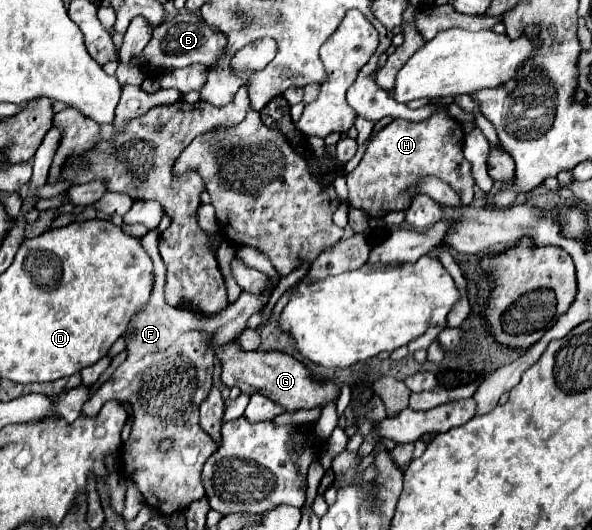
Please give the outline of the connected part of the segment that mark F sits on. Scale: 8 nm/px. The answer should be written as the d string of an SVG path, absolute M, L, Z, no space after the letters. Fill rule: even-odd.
M157 228L149 230L139 240L141 240L141 246L145 248L145 252L153 260L155 280L153 280L151 298L135 314L135 318L131 318L131 324L127 326L127 334L125 334L127 360L113 372L113 376L91 398L95 400L95 404L101 404L101 394L115 394L115 396L119 396L119 400L125 400L125 402L131 404L131 408L135 412L135 418L133 418L133 426L131 426L131 436L121 446L123 476L131 478L137 484L139 492L145 498L145 504L149 504L151 508L157 508L163 514L175 514L175 512L179 512L179 506L187 506L193 500L199 500L199 498L205 496L205 490L203 490L203 484L201 484L201 470L203 470L205 460L217 450L217 442L211 436L207 436L207 432L199 424L199 404L207 398L207 394L209 394L209 390L213 386L215 354L211 354L211 350L215 350L215 346L219 346L223 342L229 342L229 340L237 338L247 328L247 320L255 312L261 312L265 308L265 304L269 302L271 292L263 292L263 294L241 292L239 300L235 304L227 306L227 310L223 310L223 314L195 318L195 314L191 314L189 310L173 308L163 298L165 264L163 264L163 260L159 256L159 250L157 250L157 240L159 240ZM163 440L173 440L169 450L159 448L159 444ZM183 452L197 452L197 460L193 464L187 464L183 460Z

